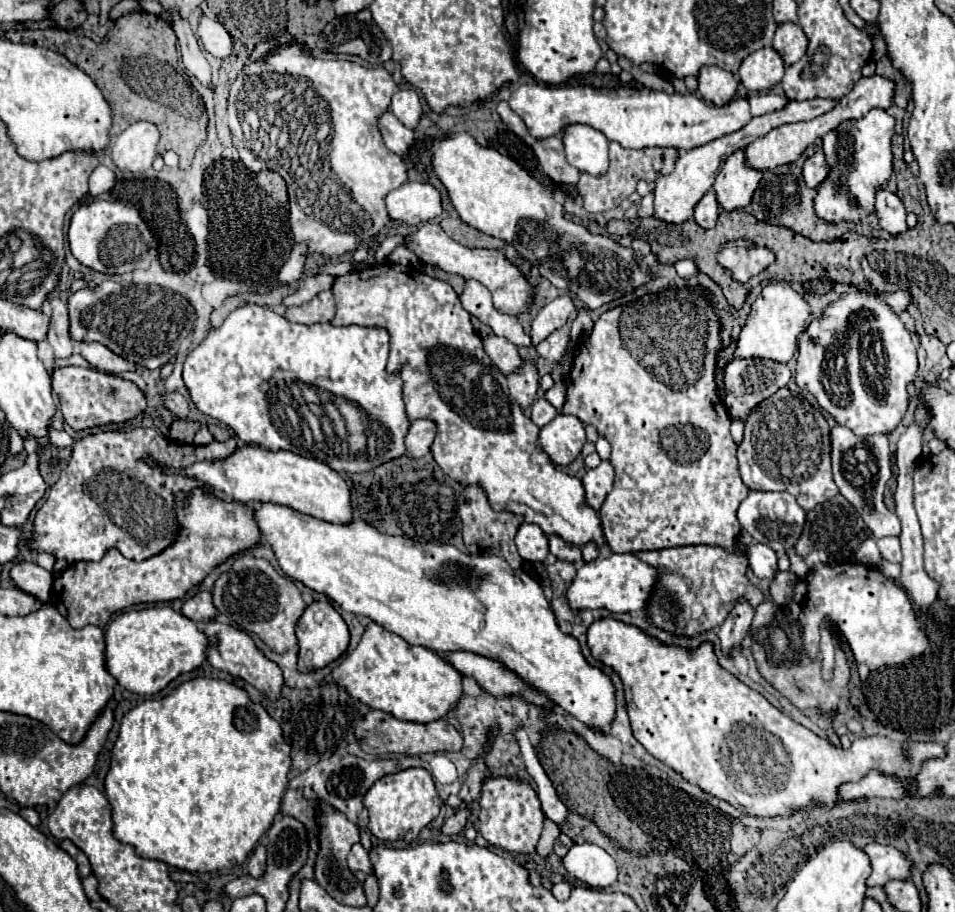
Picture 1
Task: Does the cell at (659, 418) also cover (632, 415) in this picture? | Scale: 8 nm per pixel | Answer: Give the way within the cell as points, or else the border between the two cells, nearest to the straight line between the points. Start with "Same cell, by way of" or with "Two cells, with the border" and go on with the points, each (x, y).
Same cell, by way of (647, 414)

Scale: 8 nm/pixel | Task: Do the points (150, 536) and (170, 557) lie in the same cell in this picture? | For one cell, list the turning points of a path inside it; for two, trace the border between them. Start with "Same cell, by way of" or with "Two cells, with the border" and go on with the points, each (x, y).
Two cells, with the border (113, 548), (118, 549), (124, 557), (139, 562), (161, 553), (174, 542), (179, 529), (174, 505)

